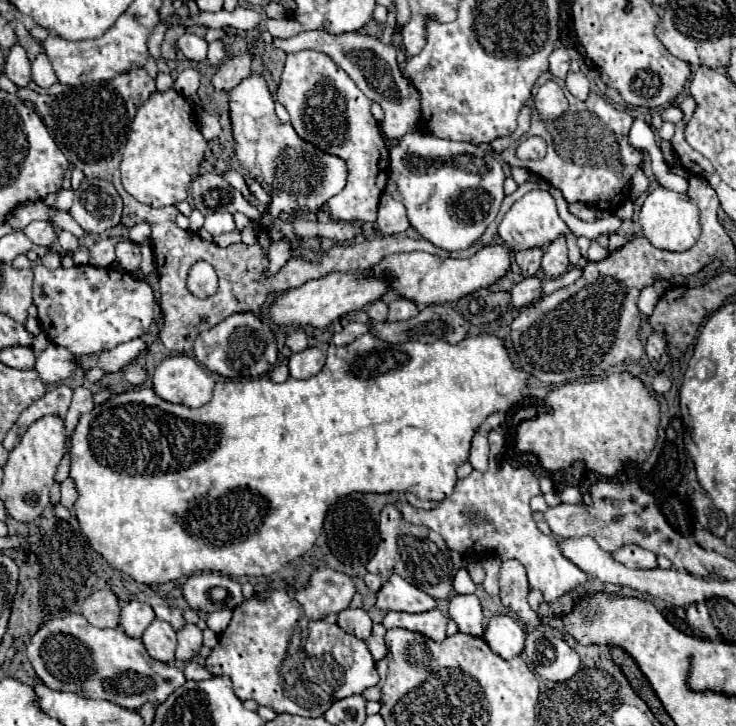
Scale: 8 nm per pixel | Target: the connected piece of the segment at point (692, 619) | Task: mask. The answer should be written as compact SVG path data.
M705 603L690 605L685 611L685 621L695 633L699 629L700 634L710 640L715 640L719 637L720 634L712 622Z

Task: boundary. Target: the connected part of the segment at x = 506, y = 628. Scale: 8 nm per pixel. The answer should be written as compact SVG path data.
M494 615L484 631L488 647L502 659L512 659L524 649L524 627L510 615Z

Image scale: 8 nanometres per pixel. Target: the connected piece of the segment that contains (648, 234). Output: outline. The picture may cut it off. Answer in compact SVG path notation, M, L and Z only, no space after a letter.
M656 187L652 193L648 193L642 211L640 211L640 225L642 225L642 233L644 237L658 249L664 251L686 251L690 249L700 235L700 211L696 207L696 203L684 195L684 193L676 193L670 191L666 187Z

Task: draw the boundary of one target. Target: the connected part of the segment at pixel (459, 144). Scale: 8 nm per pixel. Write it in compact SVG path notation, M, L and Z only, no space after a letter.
M414 131L400 137L398 145L390 149L390 171L388 171L386 193L390 193L400 203L404 203L408 211L410 227L414 227L420 237L424 237L426 241L430 241L432 245L444 251L462 251L470 247L494 221L500 203L504 199L504 189L502 189L504 179L506 175L502 163L494 153L484 151L478 145L466 141L448 141L448 139L438 139L430 133Z

